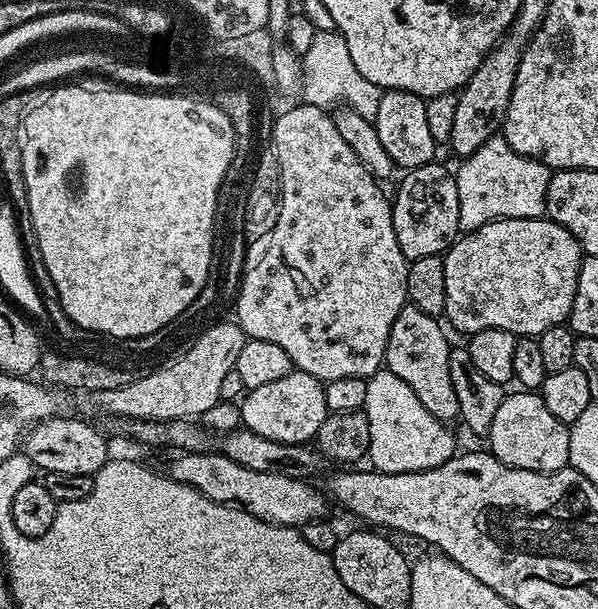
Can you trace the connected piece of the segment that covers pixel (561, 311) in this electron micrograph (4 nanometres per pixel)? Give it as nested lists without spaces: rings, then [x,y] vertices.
[[[543,216],[534,219],[498,219],[497,222],[486,223],[477,231],[470,231],[463,236],[457,237],[456,241],[448,247],[443,255],[444,267],[446,268],[446,308],[443,317],[448,318],[447,325],[461,330],[464,336],[471,336],[482,332],[486,328],[502,328],[506,332],[517,336],[539,336],[555,326],[563,326],[568,321],[572,305],[574,304],[574,292],[578,288],[578,272],[582,261],[582,251],[578,240],[562,224],[552,221],[551,218]]]

